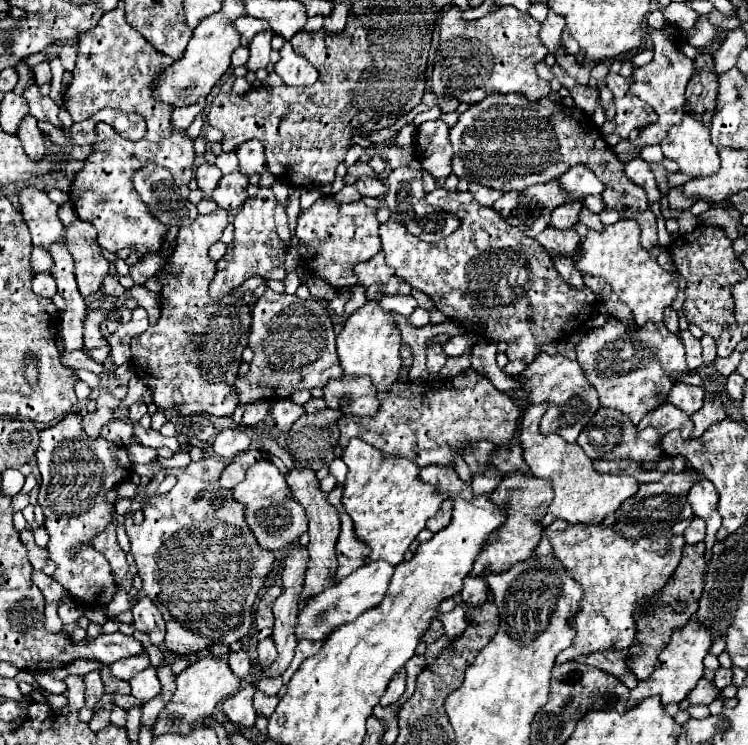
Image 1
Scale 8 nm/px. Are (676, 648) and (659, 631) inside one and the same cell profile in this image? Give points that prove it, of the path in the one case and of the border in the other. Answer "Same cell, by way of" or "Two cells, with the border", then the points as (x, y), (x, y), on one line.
Two cells, with the border (638, 681), (645, 680), (652, 674), (658, 654), (670, 641), (672, 632), (676, 628), (685, 626), (691, 617), (696, 616)

